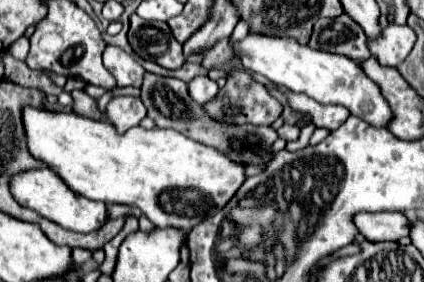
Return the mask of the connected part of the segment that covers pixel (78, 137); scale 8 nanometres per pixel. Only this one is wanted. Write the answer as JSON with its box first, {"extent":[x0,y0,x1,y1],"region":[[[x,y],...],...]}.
{"extent":[21,106,245,230],"region":[[[33,106],[21,108],[27,150],[33,158],[45,162],[73,192],[87,196],[91,200],[101,200],[105,204],[127,204],[137,206],[155,226],[173,226],[173,228],[187,228],[191,230],[197,222],[207,216],[217,214],[239,190],[245,180],[245,166],[237,166],[229,162],[225,154],[199,144],[191,138],[181,136],[175,130],[145,130],[145,128],[131,128],[125,134],[117,134],[111,122],[91,120],[77,112],[55,112],[43,110]]]}

